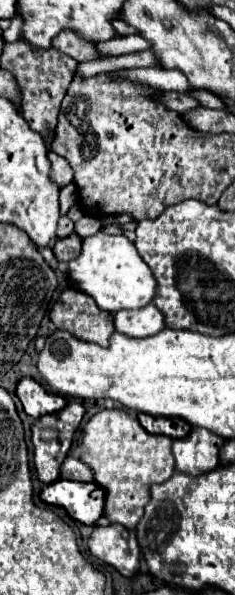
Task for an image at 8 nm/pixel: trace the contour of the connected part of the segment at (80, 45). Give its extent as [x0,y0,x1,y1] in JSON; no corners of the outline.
[52,28,104,62]

